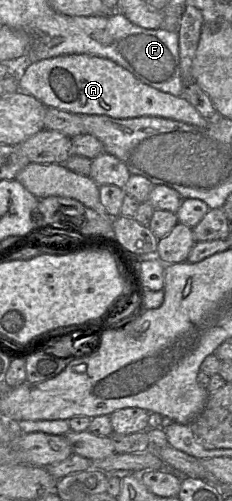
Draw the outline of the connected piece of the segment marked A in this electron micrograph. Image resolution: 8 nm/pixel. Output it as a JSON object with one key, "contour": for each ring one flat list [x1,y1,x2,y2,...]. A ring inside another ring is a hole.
{"contour":[[88,54,57,56,32,63,18,77,20,91,32,95,47,108,55,108,78,115,106,115,115,119,162,117,197,127,207,127,210,123,200,115,185,96,177,97,146,85,130,71,107,58]]}

